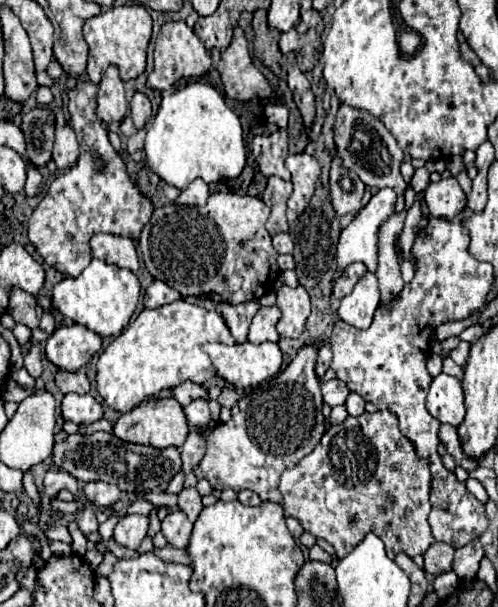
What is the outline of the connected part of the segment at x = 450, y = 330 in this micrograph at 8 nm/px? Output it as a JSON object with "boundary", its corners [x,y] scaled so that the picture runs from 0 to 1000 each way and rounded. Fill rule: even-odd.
{"boundary":[[[954,514],[954,521],[942,521],[938,527],[926,527],[922,534],[882,534],[882,540],[873,540],[873,554],[865,554],[865,567],[869,563],[886,563],[902,554],[914,554],[914,550],[926,550],[942,534],[958,530],[966,521],[966,514]]]}

